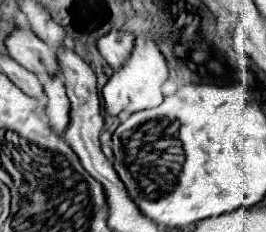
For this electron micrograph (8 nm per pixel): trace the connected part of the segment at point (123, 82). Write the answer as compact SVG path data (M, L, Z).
M152 34L138 36L126 64L112 74L112 78L106 82L102 90L106 112L112 116L118 116L126 108L128 108L128 114L132 114L132 112L162 104L162 84L166 82L166 78L168 78L168 62L162 50L158 48L158 42L154 40L154 36Z

